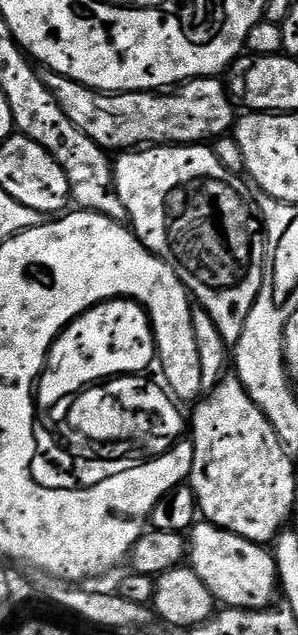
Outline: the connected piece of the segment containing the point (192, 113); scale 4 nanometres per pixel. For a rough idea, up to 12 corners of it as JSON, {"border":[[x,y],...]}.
{"border":[[217,77],[102,93],[41,81],[106,151],[195,145],[234,128]]}

